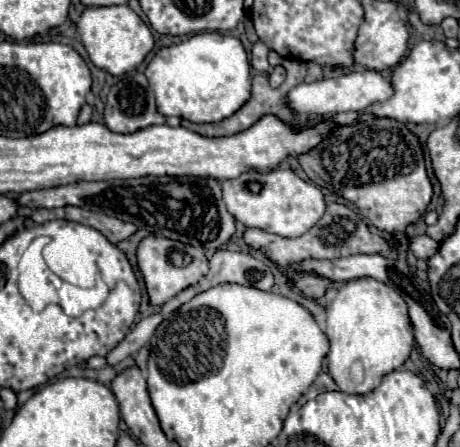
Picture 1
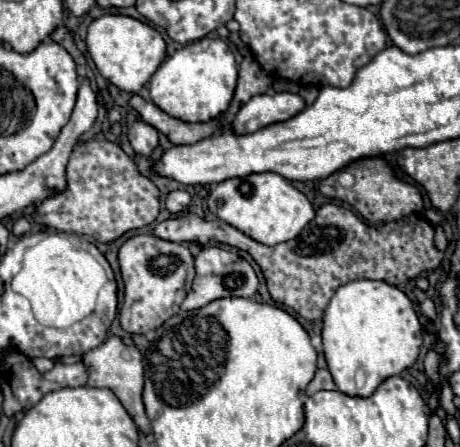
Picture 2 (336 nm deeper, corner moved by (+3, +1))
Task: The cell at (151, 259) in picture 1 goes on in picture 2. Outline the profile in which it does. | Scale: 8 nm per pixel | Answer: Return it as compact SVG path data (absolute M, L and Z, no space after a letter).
M139 234L119 248L117 258L125 284L125 298L119 310L119 322L125 332L147 334L179 312L187 296L187 268L189 264L193 266L193 256L183 244L167 242L153 234Z

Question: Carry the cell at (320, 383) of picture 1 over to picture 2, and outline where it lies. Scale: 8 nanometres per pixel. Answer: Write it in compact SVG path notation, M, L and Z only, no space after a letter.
M317 370L315 378L307 386L307 396L313 396L319 390L337 390L337 386L335 386L335 382L327 370Z

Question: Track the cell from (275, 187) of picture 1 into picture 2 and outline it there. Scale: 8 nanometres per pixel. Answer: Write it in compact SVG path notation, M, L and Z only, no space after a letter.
M273 172L231 178L211 186L207 206L217 218L265 246L275 246L297 238L299 232L315 218L315 210L305 194L301 194L291 182Z

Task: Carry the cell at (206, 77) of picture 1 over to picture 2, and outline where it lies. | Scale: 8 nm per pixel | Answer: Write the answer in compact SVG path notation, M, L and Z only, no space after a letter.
M201 38L167 58L149 80L151 100L169 116L183 122L209 122L223 114L237 84L235 58L221 38Z

